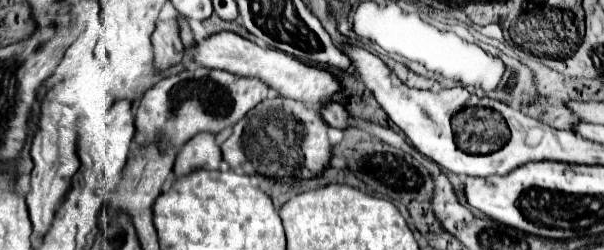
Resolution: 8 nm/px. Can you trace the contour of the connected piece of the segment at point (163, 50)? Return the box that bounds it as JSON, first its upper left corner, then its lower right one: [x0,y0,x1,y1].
[153,20,183,72]

